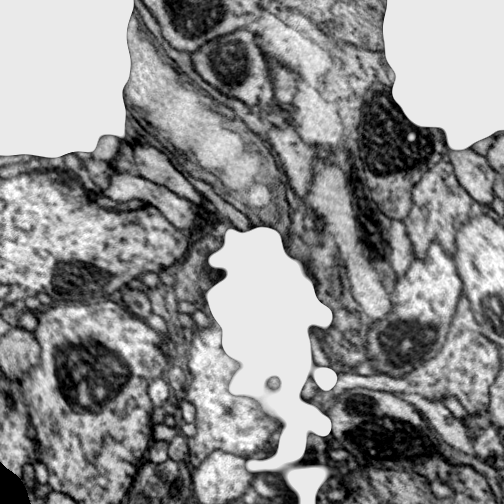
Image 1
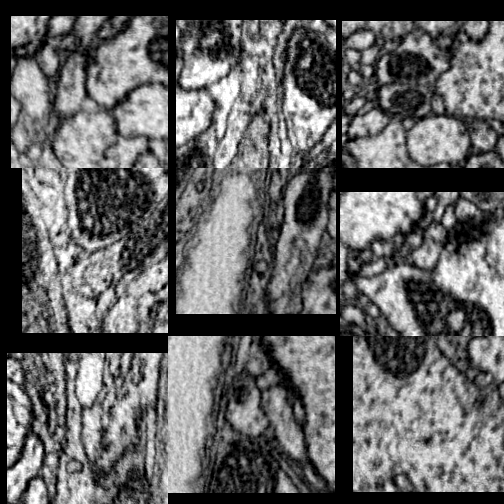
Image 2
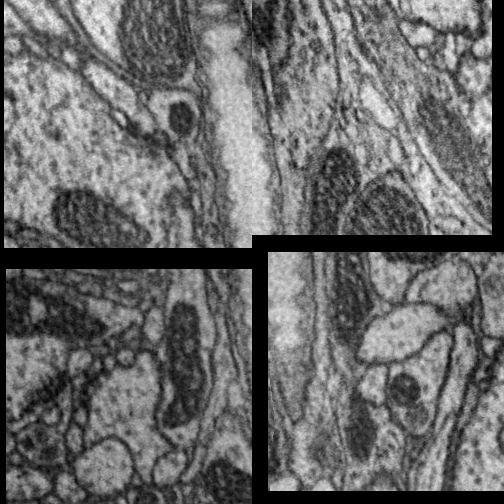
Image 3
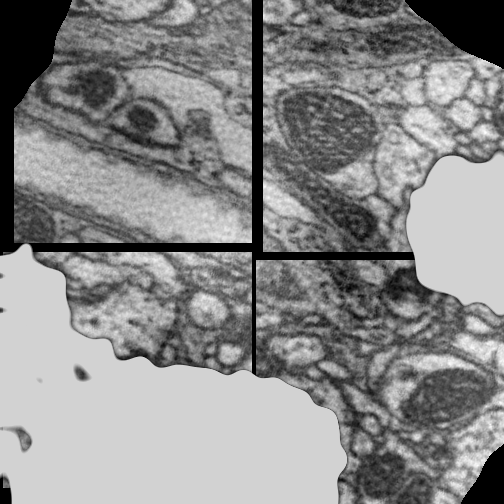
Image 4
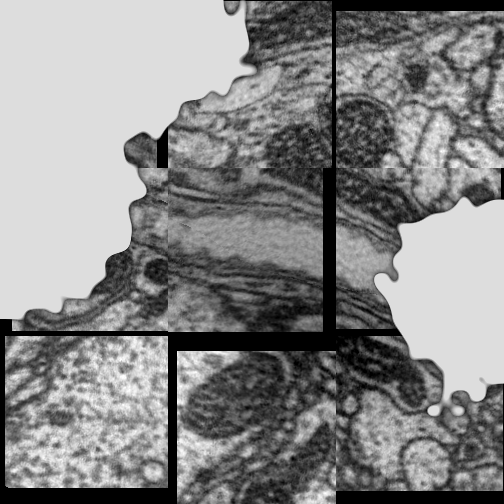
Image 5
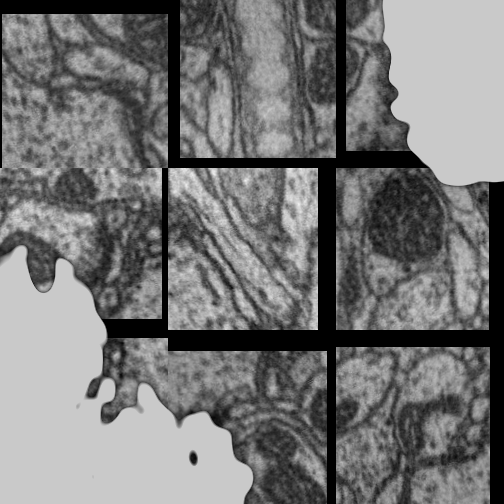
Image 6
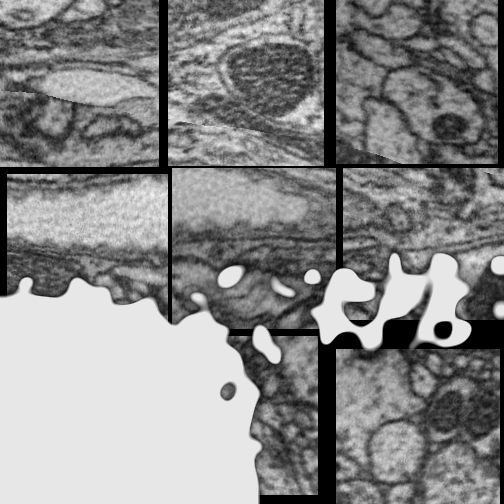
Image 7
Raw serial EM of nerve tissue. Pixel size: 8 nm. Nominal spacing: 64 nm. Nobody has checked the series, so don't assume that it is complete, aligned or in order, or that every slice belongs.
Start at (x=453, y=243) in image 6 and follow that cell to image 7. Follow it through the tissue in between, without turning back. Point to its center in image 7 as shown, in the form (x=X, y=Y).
(x=385, y=53)

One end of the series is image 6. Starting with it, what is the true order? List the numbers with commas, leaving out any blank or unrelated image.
6, 1, 4, 7, 2, 3, 5

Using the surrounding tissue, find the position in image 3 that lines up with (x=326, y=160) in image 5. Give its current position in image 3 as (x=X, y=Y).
(x=338, y=211)

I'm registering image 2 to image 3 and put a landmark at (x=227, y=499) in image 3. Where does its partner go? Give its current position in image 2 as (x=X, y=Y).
(x=329, y=77)

